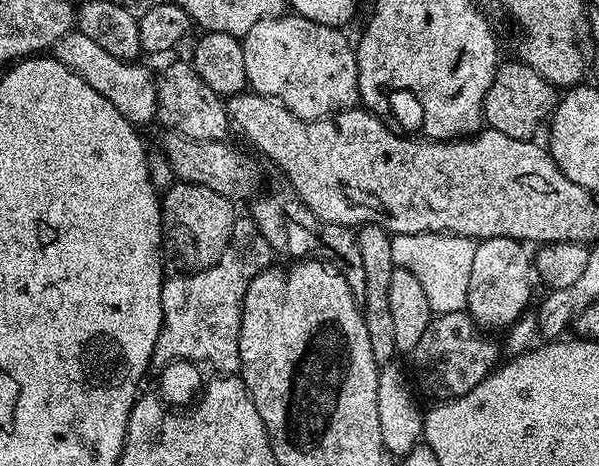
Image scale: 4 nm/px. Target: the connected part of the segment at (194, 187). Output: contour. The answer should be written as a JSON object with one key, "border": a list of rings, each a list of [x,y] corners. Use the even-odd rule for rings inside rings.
{"border":[[[177,180],[162,196],[160,207],[160,226],[164,230],[162,250],[168,258],[177,266],[177,271],[186,274],[196,274],[199,270],[208,270],[214,263],[220,261],[222,252],[230,244],[230,236],[234,232],[234,224],[238,217],[233,199],[222,196],[202,184],[190,184]]]}

